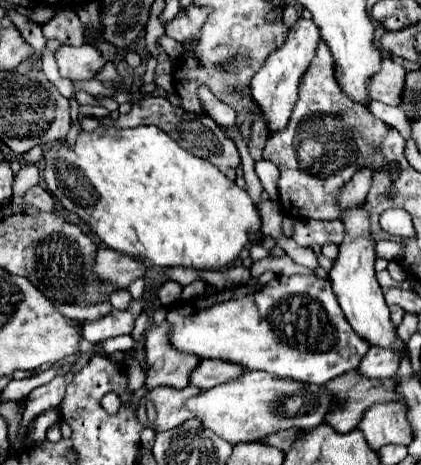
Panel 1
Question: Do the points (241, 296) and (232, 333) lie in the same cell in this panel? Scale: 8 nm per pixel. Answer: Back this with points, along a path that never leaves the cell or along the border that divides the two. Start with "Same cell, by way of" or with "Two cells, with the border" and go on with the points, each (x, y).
Same cell, by way of (231, 315)

